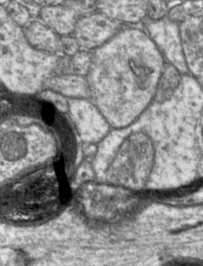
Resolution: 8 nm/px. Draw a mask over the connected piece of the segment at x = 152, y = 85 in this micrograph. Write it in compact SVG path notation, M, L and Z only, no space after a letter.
M126 25L111 39L91 51L92 63L86 79L91 89L90 99L111 128L124 128L133 123L154 99L166 60L143 25Z

